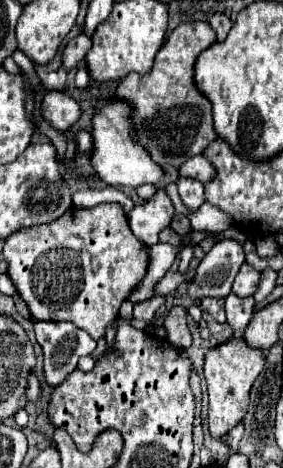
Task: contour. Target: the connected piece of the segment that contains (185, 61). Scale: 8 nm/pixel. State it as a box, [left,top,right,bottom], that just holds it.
[116,22,216,166]

